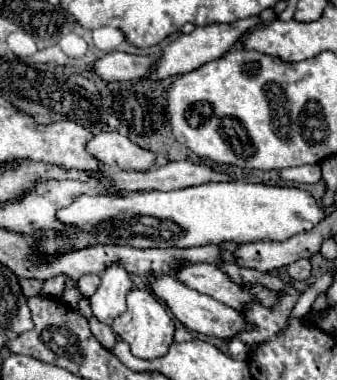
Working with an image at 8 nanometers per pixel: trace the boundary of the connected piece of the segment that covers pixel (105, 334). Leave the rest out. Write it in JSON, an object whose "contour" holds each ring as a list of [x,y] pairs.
{"contour":[[[99,323],[99,331],[93,331],[93,335],[105,349],[111,349],[113,343],[115,343],[115,335],[113,335],[111,327],[105,325],[105,323]]]}

